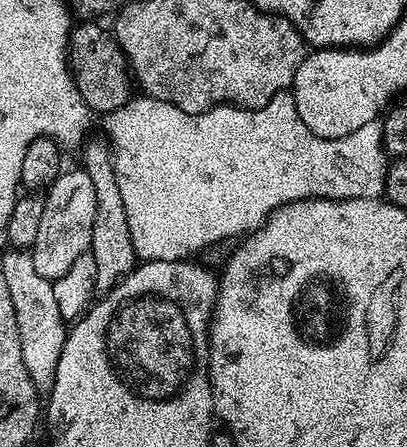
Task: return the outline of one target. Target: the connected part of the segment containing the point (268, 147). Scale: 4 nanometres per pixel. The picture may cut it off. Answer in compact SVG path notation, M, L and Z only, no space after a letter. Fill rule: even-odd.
M290 91L278 92L268 104L260 108L216 106L207 112L186 112L164 100L154 100L152 96L146 94L140 97L140 100L138 98L128 100L124 108L118 108L116 112L106 117L107 136L111 139L111 144L109 143L111 165L115 168L117 186L121 190L121 202L125 202L125 214L129 218L129 234L133 238L133 250L140 261L183 260L194 257L205 246L213 246L213 242L221 242L221 238L239 238L254 232L275 209L283 204L291 204L294 200L373 200L384 195L389 156L383 146L383 125L379 120L365 122L365 126L353 130L353 134L345 138L326 140L313 135L309 126L301 122L294 95Z

